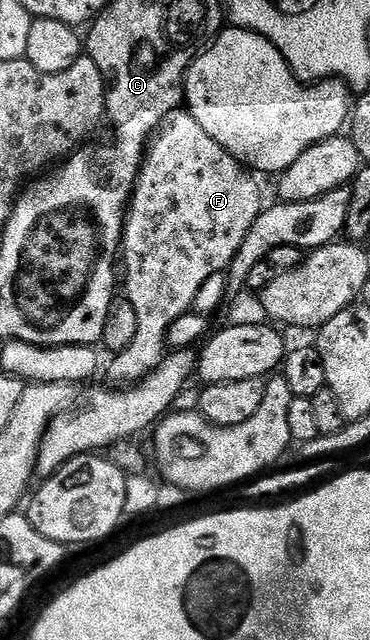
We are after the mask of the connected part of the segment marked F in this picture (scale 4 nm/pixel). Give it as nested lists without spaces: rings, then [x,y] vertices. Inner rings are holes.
[[[178,109],[172,111],[165,119],[165,122],[161,124],[156,134],[152,136],[145,152],[145,159],[141,163],[141,172],[137,178],[137,183],[133,186],[133,197],[129,201],[129,209],[125,217],[125,237],[123,240],[123,295],[124,298],[131,301],[131,305],[135,305],[135,318],[138,319],[139,326],[135,328],[135,337],[132,339],[131,345],[127,345],[127,349],[116,352],[110,358],[113,359],[109,363],[110,380],[108,379],[108,382],[110,384],[136,385],[142,379],[146,379],[164,361],[169,342],[169,327],[175,321],[179,321],[179,317],[183,317],[188,311],[193,310],[195,297],[199,294],[200,287],[209,278],[228,272],[235,253],[239,253],[239,245],[243,245],[243,241],[247,241],[247,233],[251,233],[251,225],[255,225],[255,221],[261,215],[263,202],[261,203],[261,187],[257,184],[257,180],[259,180],[258,176],[233,157],[223,145],[219,145],[219,142],[215,141],[199,125],[199,122],[190,115],[188,110]]]

